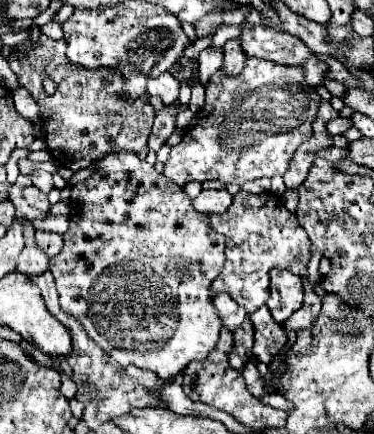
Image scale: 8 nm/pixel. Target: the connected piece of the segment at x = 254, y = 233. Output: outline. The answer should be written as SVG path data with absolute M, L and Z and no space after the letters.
M239 191L233 195L233 203L229 205L229 209L225 213L207 213L209 217L209 225L213 229L217 229L219 233L227 235L227 249L225 249L225 271L221 271L221 275L213 281L211 289L213 291L227 291L229 295L233 295L233 299L243 305L249 313L257 311L269 295L269 271L273 267L285 267L287 271L299 275L299 277L307 277L307 265L311 261L311 241L307 239L307 233L299 227L295 213L291 213L285 205L283 199L273 195L273 193L261 193L261 195L251 195L245 191Z

